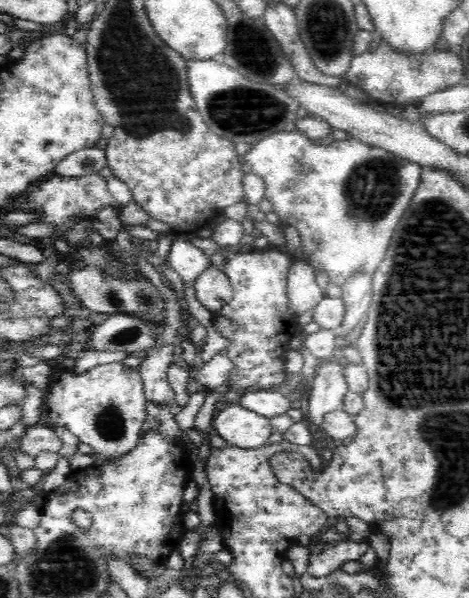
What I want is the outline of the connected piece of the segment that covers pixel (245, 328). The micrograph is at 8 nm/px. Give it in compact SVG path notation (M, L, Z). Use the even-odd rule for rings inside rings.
M271 244L245 253L238 252L224 263L223 273L230 280L233 298L221 309L222 316L214 318L214 328L232 342L228 348L228 359L232 363L227 375L229 390L243 393L268 390L278 388L288 380L284 354L300 334L296 319L287 315L288 270L294 261L290 254Z

